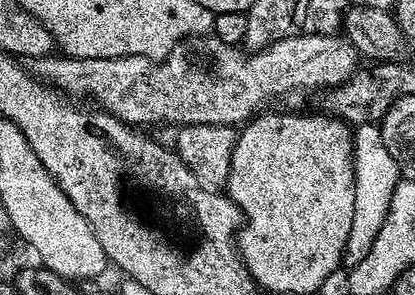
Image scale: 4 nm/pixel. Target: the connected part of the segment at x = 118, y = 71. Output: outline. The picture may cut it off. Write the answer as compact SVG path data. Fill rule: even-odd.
M213 33L190 35L188 39L182 39L170 54L158 61L140 55L126 55L116 59L109 57L75 59L71 55L52 53L40 59L30 60L29 70L40 83L54 87L56 92L64 96L74 97L79 101L90 101L98 110L116 115L122 123L132 125L175 123L176 128L189 125L235 127L246 124L264 109L270 108L267 106L278 95L287 95L290 91L307 91L310 87L319 93L328 87L344 83L348 77L355 74L357 52L346 38L339 36L338 39L338 34L335 33L299 34L303 33L288 34L286 39L278 39L268 47L261 47L250 53L242 46L225 45L225 41L221 41Z

